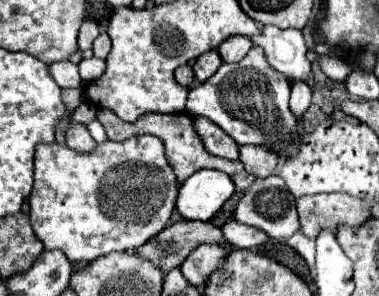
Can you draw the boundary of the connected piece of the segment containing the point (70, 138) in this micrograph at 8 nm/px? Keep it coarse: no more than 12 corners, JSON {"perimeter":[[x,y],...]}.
{"perimeter":[[72,122],[66,144],[76,152],[90,152],[96,142],[84,124]]}

